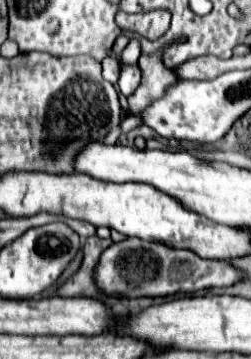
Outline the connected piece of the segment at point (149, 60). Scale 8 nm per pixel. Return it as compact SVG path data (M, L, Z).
M159 54L141 56L139 68L143 72L143 82L135 90L135 94L127 98L129 100L127 114L139 114L139 110L143 110L143 106L149 106L155 98L159 98L159 94L163 94L163 90L167 90L171 82L179 82L179 76L175 74L175 70L163 66Z

